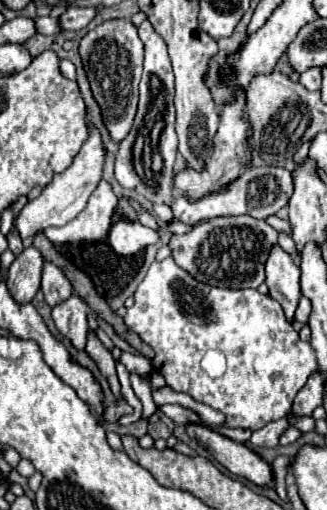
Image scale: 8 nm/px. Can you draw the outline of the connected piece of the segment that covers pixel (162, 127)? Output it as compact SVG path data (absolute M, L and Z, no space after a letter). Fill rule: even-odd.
M149 21L141 23L139 37L145 45L145 69L139 85L139 109L129 135L119 145L119 153L115 159L115 177L121 183L121 187L133 189L153 203L169 205L173 201L171 175L173 175L173 163L177 155L173 69L171 69L167 45L155 33Z

